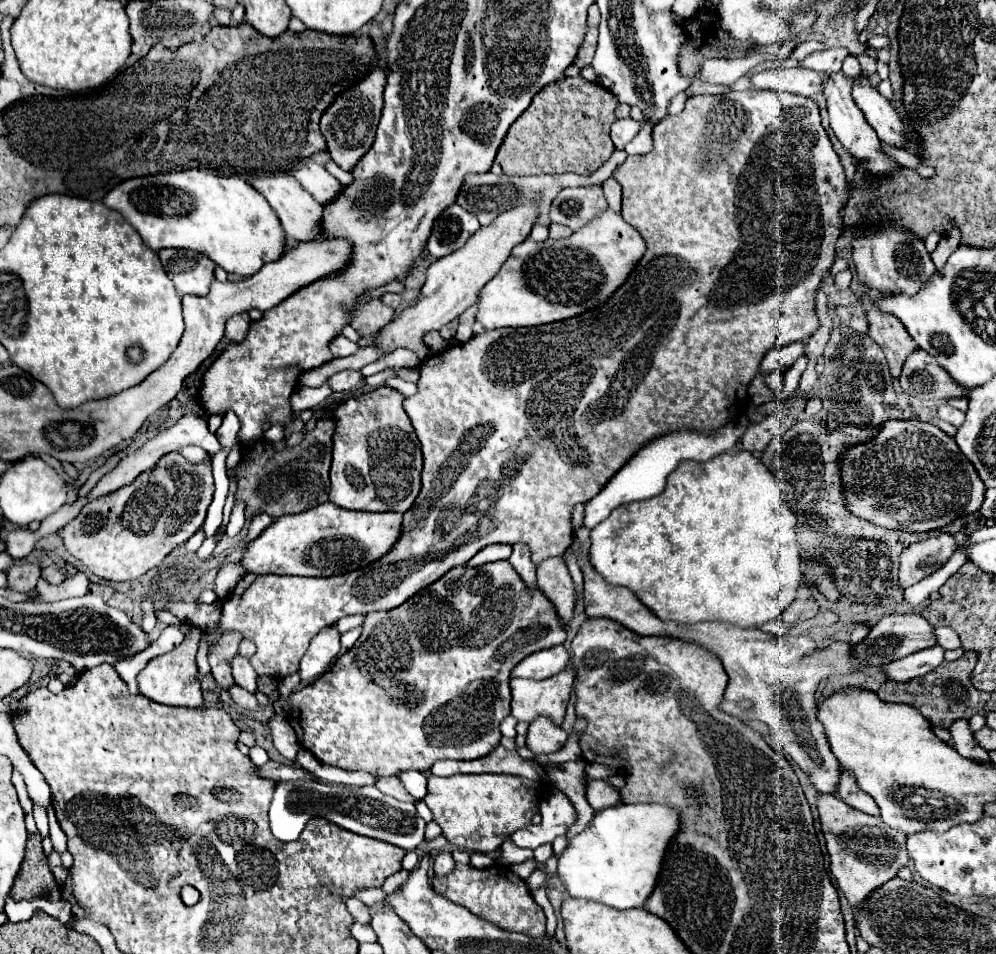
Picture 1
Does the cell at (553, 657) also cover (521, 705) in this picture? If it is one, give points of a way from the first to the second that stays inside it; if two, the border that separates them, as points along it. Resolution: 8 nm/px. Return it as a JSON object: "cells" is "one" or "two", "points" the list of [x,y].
{"cells":"two","points":[[511,678],[546,680],[546,678],[556,676],[556,674],[559,674],[560,672],[562,672],[562,670],[565,670],[567,668]]}

